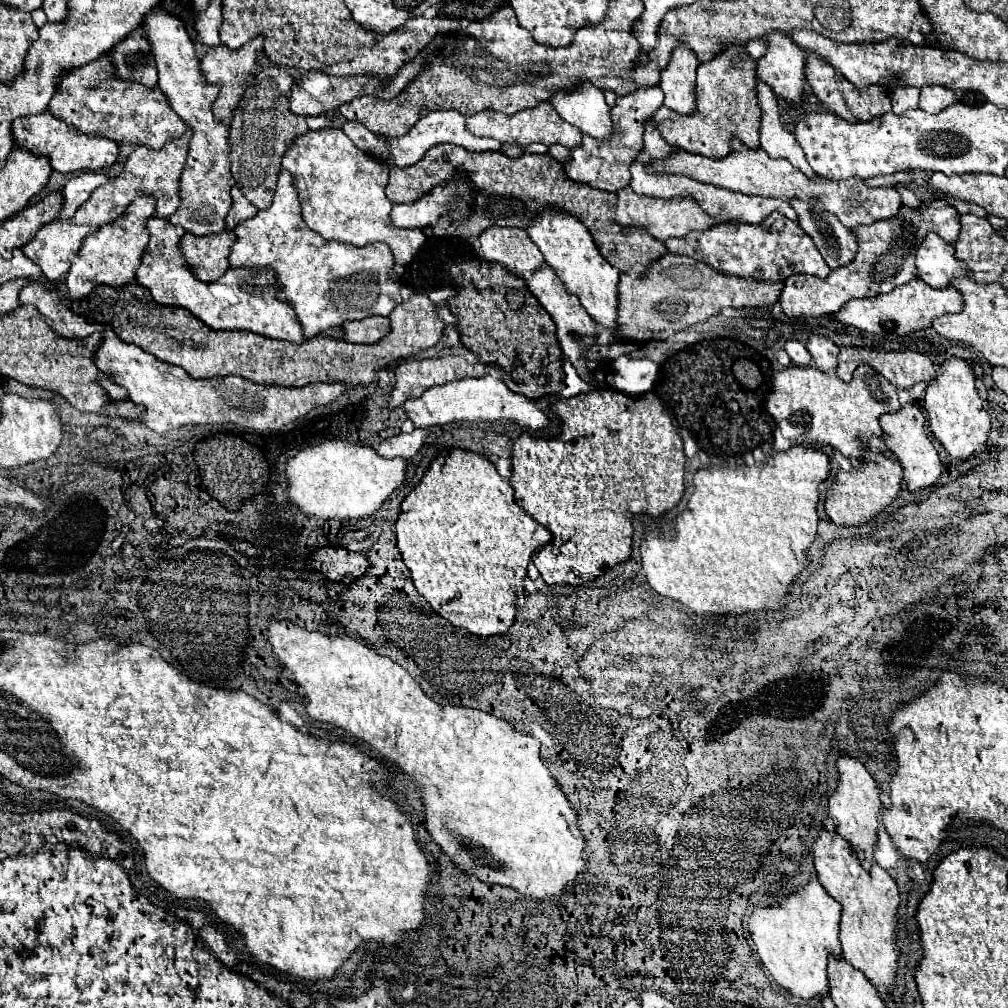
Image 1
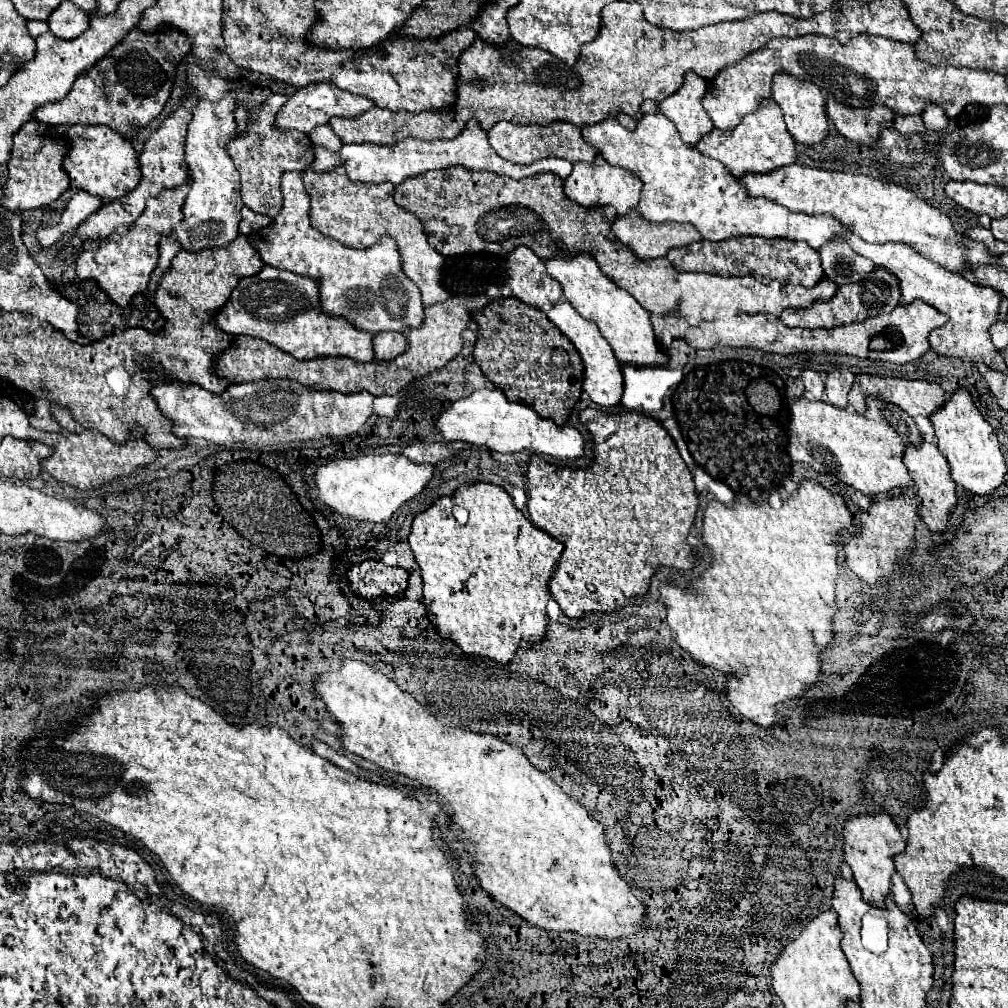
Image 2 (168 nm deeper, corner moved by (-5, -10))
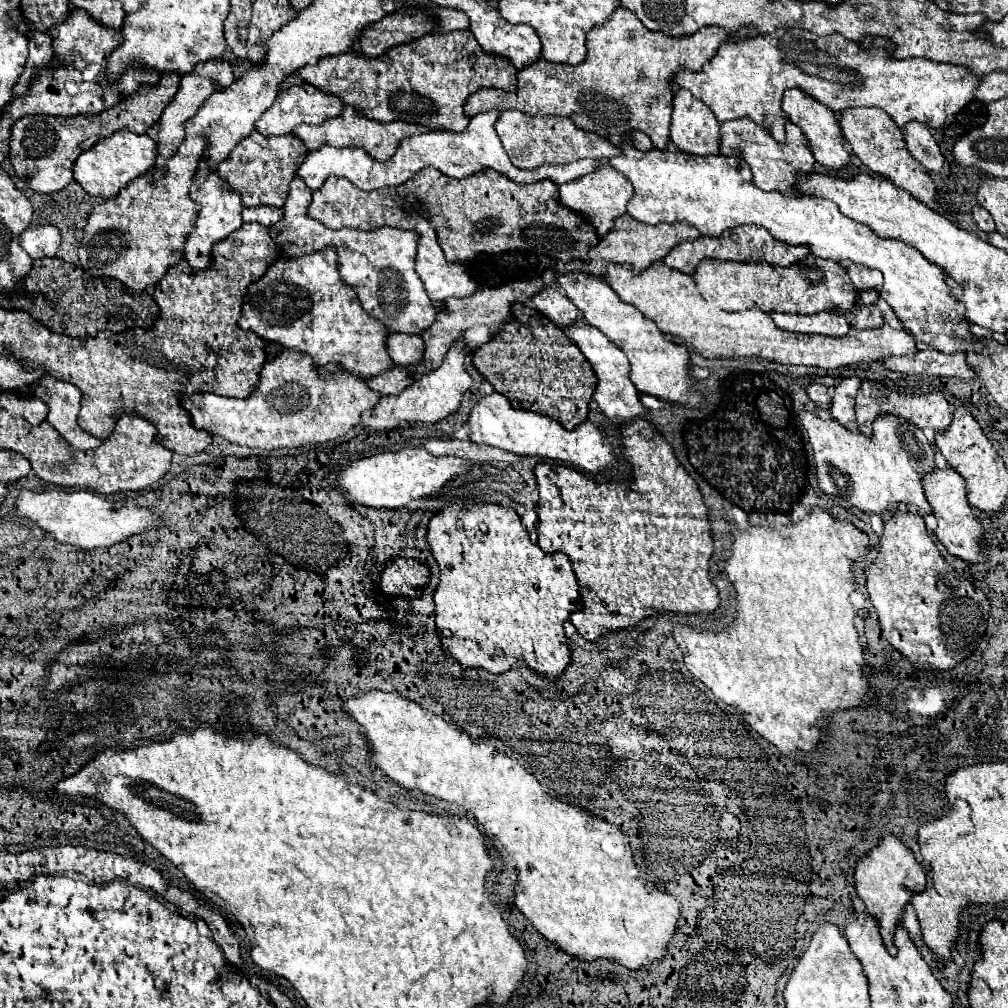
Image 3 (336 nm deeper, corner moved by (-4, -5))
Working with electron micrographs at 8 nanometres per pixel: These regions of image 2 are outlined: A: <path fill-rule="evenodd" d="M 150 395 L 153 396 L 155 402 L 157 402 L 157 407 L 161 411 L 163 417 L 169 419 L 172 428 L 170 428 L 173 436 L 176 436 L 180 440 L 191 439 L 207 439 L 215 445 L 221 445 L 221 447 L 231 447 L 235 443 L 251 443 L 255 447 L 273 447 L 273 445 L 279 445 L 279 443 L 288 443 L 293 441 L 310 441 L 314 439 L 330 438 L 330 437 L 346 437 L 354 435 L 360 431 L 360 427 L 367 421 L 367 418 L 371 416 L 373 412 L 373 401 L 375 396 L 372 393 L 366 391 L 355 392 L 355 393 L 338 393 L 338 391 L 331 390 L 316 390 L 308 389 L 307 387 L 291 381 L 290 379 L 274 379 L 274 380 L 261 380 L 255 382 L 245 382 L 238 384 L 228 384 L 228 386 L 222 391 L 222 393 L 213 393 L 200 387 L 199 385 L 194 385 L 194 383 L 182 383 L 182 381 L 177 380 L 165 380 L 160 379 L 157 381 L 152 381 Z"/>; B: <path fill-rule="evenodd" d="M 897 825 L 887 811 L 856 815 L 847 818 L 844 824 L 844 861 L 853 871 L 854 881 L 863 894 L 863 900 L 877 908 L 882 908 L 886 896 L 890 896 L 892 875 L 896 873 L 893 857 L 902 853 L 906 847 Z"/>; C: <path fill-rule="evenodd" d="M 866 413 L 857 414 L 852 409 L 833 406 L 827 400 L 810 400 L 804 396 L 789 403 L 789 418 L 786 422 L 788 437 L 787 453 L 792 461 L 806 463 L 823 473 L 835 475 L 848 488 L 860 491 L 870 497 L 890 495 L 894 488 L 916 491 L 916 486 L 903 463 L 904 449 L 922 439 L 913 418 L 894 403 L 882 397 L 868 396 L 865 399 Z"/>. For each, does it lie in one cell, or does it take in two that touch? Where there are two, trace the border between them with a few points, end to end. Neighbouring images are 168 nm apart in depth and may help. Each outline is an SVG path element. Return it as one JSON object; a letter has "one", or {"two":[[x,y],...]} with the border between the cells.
{"A":"one","B":"one","C":"one"}

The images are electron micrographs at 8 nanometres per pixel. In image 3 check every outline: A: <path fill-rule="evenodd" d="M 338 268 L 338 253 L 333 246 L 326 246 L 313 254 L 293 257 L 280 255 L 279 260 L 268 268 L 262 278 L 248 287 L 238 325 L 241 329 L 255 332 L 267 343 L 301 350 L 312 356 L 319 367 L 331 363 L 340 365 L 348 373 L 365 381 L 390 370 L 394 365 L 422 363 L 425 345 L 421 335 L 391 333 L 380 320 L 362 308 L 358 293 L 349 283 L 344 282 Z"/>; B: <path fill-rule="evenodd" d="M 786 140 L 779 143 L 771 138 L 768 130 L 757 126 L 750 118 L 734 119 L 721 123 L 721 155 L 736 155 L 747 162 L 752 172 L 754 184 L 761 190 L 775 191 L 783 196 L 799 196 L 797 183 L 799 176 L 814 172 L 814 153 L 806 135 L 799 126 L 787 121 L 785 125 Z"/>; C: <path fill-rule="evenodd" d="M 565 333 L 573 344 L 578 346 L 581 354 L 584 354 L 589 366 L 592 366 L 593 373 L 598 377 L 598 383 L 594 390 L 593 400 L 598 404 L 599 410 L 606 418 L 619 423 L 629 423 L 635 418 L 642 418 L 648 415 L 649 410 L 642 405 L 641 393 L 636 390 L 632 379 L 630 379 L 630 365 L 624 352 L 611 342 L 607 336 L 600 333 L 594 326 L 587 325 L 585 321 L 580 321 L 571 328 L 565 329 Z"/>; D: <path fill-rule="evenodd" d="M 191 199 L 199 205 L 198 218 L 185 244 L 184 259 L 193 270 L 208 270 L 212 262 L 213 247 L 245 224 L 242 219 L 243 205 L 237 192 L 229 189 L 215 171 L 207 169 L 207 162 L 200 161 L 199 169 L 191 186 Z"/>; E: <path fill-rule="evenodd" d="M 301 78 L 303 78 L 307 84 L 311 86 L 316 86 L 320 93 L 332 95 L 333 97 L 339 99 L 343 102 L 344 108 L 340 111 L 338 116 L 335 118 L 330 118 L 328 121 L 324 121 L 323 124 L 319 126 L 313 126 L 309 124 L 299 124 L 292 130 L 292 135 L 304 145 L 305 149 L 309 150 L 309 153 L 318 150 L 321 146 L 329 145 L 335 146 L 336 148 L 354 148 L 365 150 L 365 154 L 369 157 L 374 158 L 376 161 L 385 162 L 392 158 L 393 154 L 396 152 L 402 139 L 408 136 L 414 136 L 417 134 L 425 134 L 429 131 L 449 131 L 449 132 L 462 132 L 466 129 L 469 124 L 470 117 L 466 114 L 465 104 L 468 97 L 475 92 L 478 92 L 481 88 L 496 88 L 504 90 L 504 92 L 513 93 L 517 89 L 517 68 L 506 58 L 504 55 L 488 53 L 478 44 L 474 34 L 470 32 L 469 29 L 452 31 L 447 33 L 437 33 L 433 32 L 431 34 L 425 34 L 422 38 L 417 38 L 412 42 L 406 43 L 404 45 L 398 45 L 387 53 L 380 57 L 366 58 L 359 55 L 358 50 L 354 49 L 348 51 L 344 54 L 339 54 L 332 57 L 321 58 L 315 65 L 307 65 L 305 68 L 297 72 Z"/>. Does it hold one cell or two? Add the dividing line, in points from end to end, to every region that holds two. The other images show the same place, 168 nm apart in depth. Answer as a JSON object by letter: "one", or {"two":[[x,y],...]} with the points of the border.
{"A":{"two":[[390,332],[386,338],[386,351],[389,358],[395,364]]},"B":"one","C":"one","D":"one","E":{"two":[[345,105],[349,104],[368,118],[380,122],[399,119],[424,125],[429,130]]}}

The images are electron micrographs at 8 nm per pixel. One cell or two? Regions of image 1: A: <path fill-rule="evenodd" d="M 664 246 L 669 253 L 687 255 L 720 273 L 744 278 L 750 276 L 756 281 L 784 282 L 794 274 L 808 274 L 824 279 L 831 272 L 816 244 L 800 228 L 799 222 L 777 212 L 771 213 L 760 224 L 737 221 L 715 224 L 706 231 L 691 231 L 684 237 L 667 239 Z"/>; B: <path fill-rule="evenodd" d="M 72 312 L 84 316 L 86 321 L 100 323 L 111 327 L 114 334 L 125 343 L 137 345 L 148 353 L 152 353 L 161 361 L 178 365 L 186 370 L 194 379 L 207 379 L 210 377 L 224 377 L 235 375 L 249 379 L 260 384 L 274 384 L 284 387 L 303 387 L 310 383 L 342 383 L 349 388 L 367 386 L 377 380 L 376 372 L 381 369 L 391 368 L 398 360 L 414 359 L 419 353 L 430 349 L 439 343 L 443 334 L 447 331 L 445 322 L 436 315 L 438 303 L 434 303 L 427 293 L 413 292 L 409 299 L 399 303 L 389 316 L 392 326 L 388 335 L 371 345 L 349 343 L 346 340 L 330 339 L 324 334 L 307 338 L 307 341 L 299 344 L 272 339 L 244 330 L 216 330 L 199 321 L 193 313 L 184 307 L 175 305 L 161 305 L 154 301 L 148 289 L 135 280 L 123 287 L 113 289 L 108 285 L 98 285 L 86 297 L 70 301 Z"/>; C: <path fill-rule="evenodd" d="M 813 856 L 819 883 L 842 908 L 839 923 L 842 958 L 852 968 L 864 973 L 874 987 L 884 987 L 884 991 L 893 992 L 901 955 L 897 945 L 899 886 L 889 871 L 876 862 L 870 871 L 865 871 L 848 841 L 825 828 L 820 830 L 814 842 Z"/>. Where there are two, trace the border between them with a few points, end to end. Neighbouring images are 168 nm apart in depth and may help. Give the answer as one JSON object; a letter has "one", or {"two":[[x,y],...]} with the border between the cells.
{"A":"one","B":"one","C":"one"}

